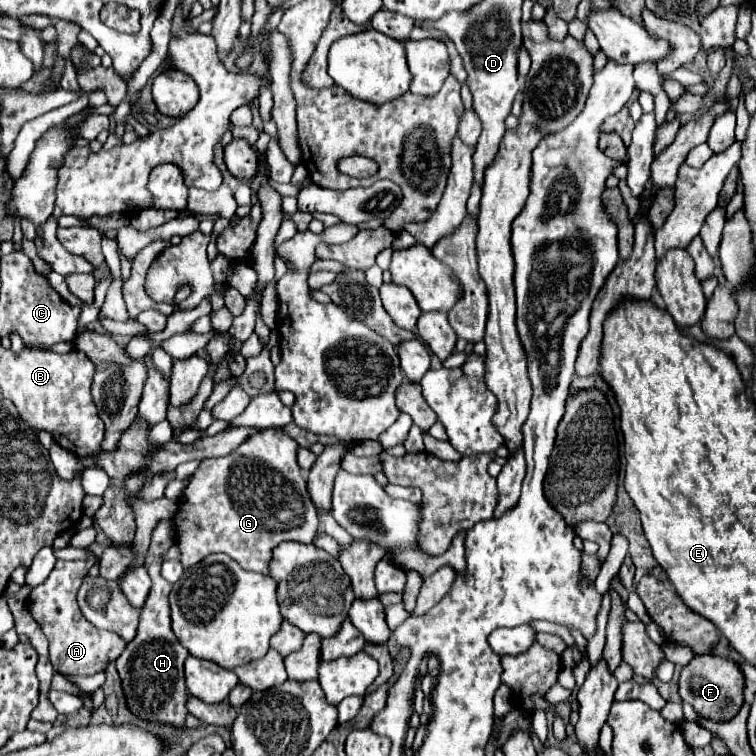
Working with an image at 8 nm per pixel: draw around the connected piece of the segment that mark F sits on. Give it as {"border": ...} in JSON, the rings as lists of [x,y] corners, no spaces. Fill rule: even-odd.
{"border":[[[695,655],[689,665],[683,667],[679,679],[679,695],[685,703],[693,705],[695,713],[711,721],[731,721],[743,707],[745,679],[737,663],[719,655]]]}

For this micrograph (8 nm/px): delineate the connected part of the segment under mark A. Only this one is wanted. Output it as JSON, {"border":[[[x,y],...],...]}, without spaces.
{"border":[[[87,549],[85,553],[87,557],[79,561],[57,561],[51,575],[41,585],[37,585],[27,599],[27,609],[31,617],[41,625],[43,633],[49,639],[49,657],[53,669],[73,677],[95,675],[99,669],[105,669],[111,661],[115,661],[125,649],[125,641],[121,641],[117,633],[101,631],[89,621],[85,621],[77,605],[77,589],[83,583],[87,571],[97,563],[93,551]]]}

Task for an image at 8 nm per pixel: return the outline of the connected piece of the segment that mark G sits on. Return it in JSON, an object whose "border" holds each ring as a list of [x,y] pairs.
{"border":[[[279,429],[255,433],[227,457],[203,459],[177,505],[173,529],[183,567],[209,553],[227,553],[247,571],[269,575],[271,549],[281,541],[313,543],[319,529],[317,509],[297,465],[297,445]]]}

